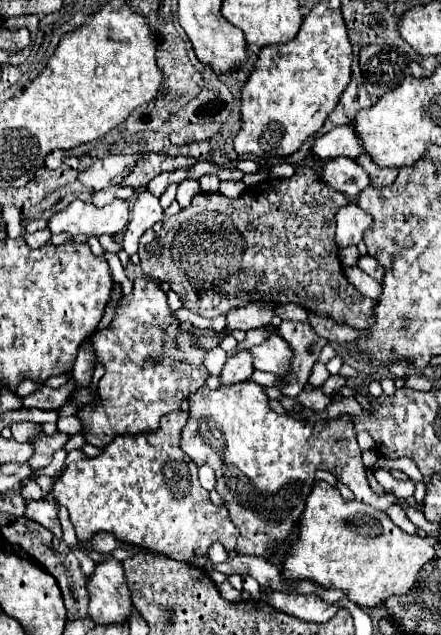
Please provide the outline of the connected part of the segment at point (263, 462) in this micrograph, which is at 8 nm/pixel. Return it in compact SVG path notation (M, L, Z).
M243 381L239 385L231 387L219 387L215 391L209 391L207 387L199 389L199 393L189 397L189 419L185 427L181 429L179 447L197 463L197 465L209 465L215 471L215 491L221 495L223 505L229 511L231 521L241 531L241 537L237 541L235 553L237 555L255 555L265 557L269 555L269 549L275 543L287 541L291 531L285 531L285 515L289 519L299 519L295 513L303 513L303 505L307 499L307 493L313 487L315 471L323 469L333 473L341 483L345 483L357 501L363 501L375 509L385 511L387 507L395 505L393 493L377 495L371 491L365 475L365 467L361 461L361 449L357 445L355 433L351 433L351 425L343 421L343 415L331 419L331 425L319 433L319 437L313 439L311 435L311 421L303 421L299 417L283 417L277 415L269 407L269 399L263 393L263 387L253 381Z

